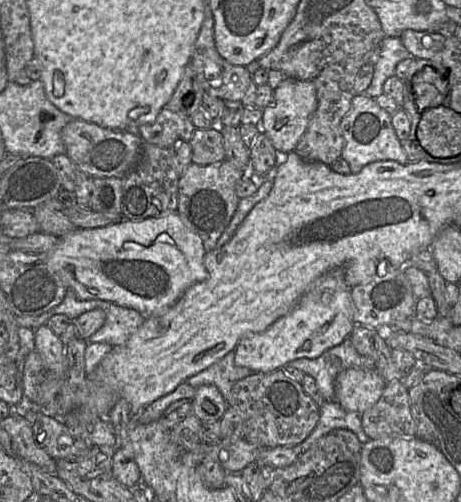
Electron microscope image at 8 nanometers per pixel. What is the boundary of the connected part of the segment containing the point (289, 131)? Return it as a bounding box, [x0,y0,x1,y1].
[260,77,318,152]

